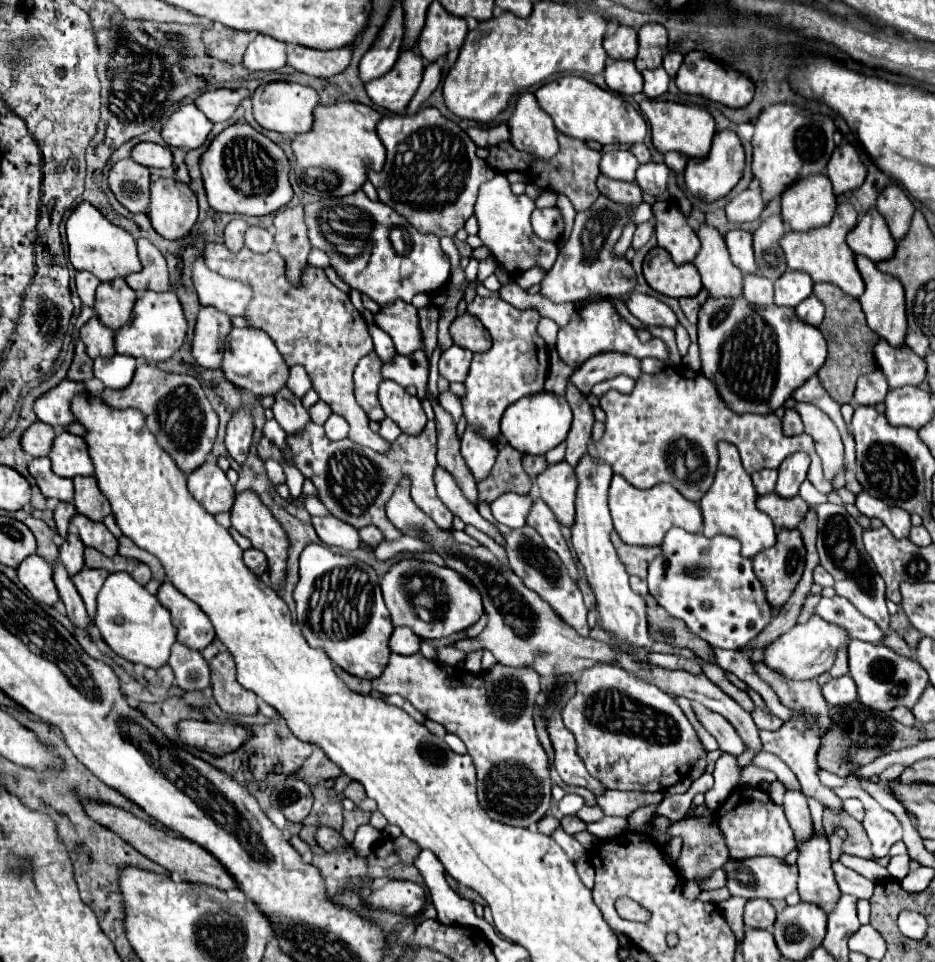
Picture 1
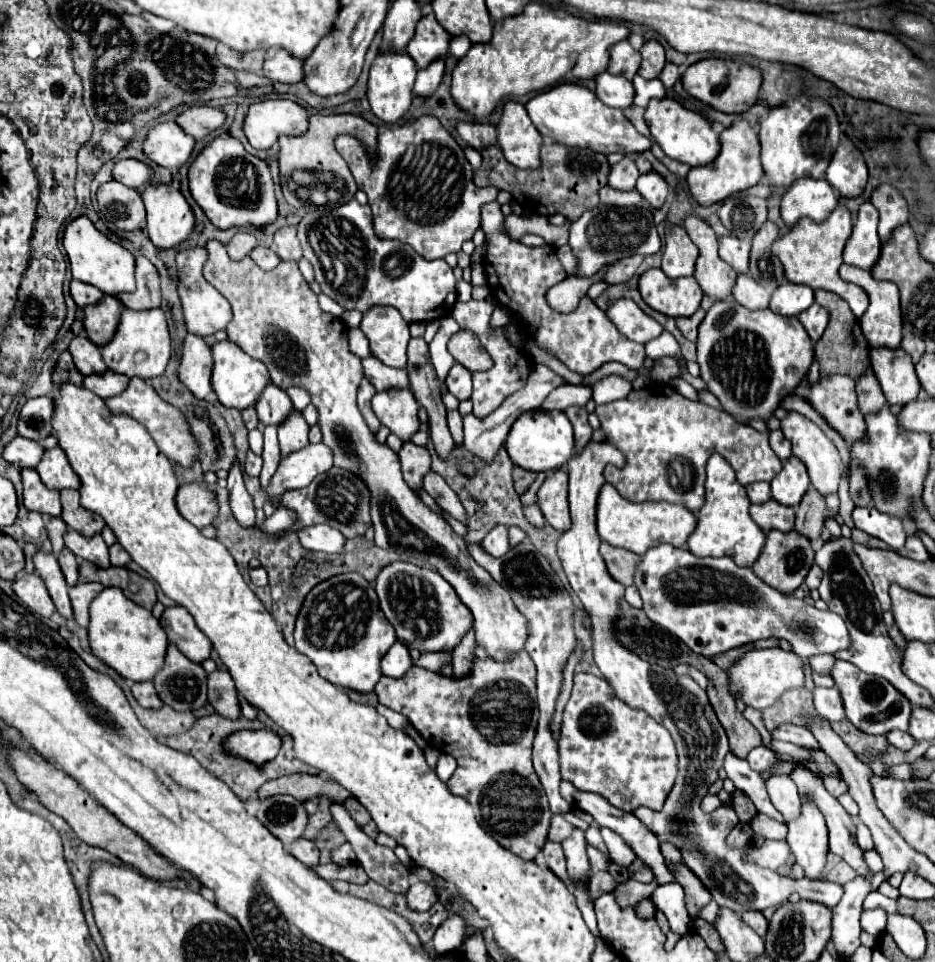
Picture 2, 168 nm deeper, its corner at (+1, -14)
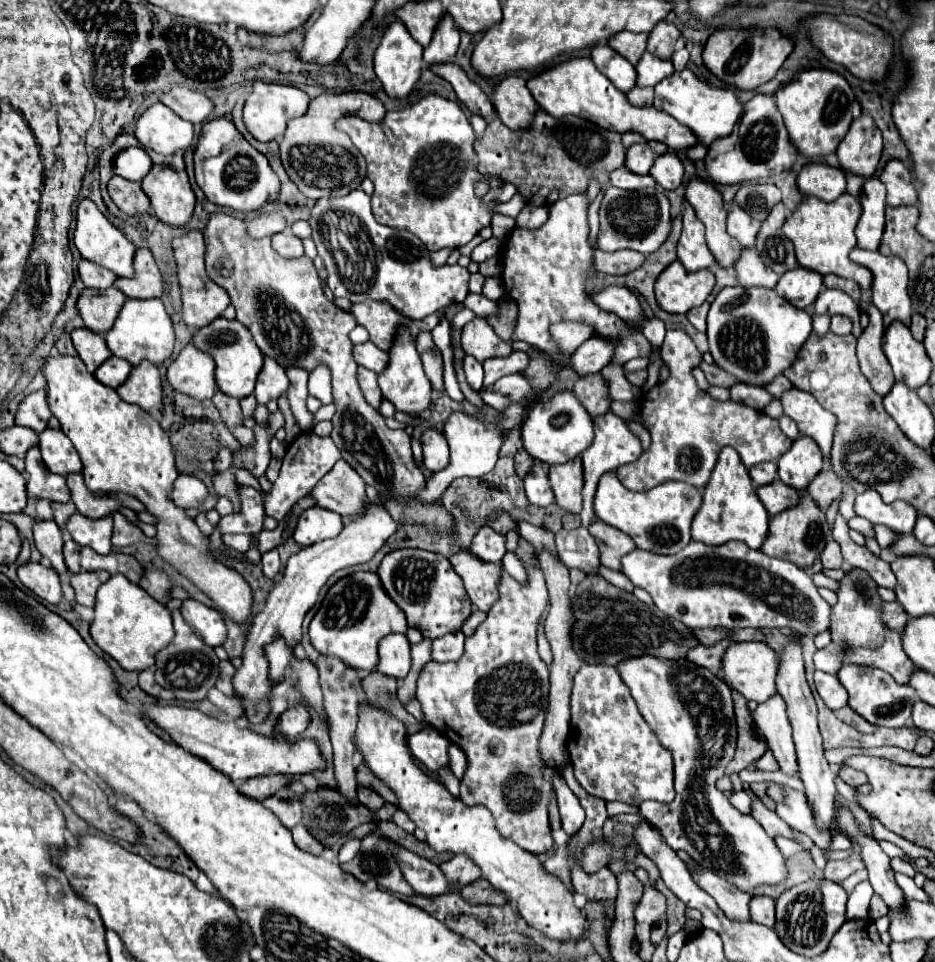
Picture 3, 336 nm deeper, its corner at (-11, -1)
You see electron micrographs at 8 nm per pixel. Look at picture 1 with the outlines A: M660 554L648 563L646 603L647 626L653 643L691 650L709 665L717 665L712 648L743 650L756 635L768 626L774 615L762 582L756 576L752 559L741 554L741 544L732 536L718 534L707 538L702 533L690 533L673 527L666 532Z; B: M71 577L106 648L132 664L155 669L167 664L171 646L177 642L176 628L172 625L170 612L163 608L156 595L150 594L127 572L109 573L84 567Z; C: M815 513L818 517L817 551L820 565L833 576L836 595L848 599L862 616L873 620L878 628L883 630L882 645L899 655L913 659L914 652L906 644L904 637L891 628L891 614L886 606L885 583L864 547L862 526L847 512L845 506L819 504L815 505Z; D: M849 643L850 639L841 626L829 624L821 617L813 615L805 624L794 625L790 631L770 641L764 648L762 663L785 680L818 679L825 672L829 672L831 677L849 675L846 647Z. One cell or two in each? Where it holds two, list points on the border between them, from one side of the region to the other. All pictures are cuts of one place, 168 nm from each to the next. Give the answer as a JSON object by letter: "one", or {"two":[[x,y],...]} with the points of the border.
{"A":{"two":[[649,592],[659,605],[674,617],[681,619],[696,635],[708,642],[712,647]]},"B":{"two":[[109,573],[96,596],[96,609],[93,619]]},"C":"one","D":{"two":[[845,646],[842,644],[835,651],[829,671]]}}

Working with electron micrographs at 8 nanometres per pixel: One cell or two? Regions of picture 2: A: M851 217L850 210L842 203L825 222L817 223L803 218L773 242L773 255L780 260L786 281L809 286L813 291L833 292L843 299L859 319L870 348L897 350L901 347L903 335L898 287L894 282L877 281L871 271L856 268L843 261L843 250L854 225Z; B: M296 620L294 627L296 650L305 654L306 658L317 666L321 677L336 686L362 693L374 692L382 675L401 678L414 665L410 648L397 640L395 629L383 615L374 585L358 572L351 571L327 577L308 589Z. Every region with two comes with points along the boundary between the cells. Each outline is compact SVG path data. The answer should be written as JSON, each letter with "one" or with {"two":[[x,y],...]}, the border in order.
{"A":{"two":[[843,262],[838,267],[840,277],[856,283],[868,298],[867,307],[860,319]]},"B":{"two":[[396,639],[380,660],[380,671],[382,674]]}}

